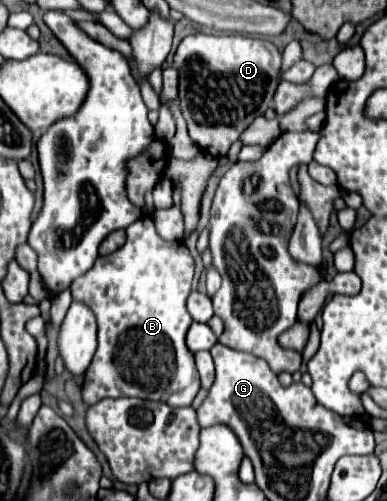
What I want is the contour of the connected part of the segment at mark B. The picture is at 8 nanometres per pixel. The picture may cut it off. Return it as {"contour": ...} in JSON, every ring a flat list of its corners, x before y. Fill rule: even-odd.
{"contour":[[141,216,127,228,127,242,109,256,99,256,89,272,73,280,71,294,91,306,99,324,99,346,91,366,85,372,83,400,95,404,103,398,135,396,165,402,173,408,189,406,199,392,199,376,193,360,193,352,185,344,185,334,193,324,185,304,193,284,193,256,189,248,177,240,165,240,157,234,153,218]]}

